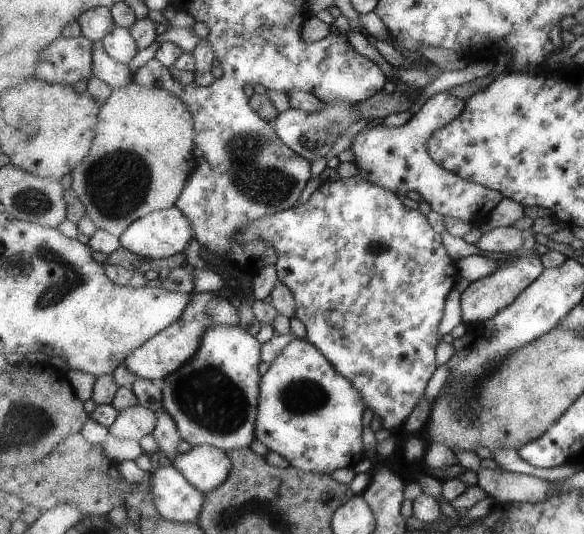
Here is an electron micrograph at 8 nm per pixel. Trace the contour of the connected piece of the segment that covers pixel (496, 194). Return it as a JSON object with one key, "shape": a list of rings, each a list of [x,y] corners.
{"shape":[[[449,91],[439,92],[417,108],[413,117],[402,126],[388,127],[380,123],[363,129],[349,148],[354,151],[353,163],[357,166],[358,173],[367,181],[397,195],[405,196],[412,191],[420,193],[438,214],[471,222],[479,228],[489,227],[494,220],[493,211],[503,201],[504,193],[466,180],[445,169],[432,159],[428,146],[438,129],[452,123],[463,113],[466,103],[466,99]]]}

